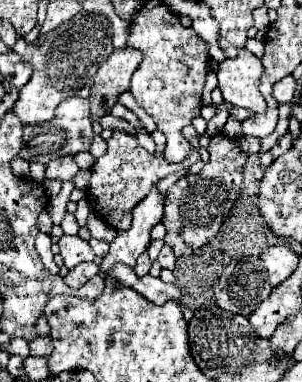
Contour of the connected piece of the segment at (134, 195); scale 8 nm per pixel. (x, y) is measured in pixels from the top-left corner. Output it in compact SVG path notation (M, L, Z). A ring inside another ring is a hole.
M186 126L184 128L184 136L192 136L196 140L192 140L194 152L190 154L190 158L182 163L169 163L156 154L146 152L134 134L128 134L124 130L112 130L112 136L108 140L108 150L102 158L96 160L96 164L92 166L92 178L90 178L90 188L88 188L88 200L92 204L92 208L96 208L98 212L104 212L110 216L112 222L108 222L114 230L128 230L130 222L132 222L132 208L142 202L142 198L146 198L146 194L150 194L150 186L154 186L160 178L168 176L174 170L180 168L188 168L190 164L200 160L200 146L198 146L198 134L194 130L194 126Z

